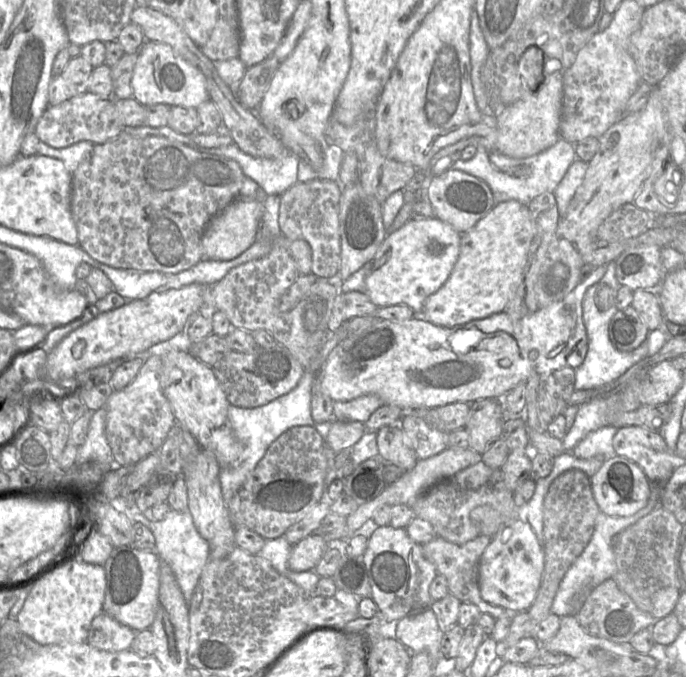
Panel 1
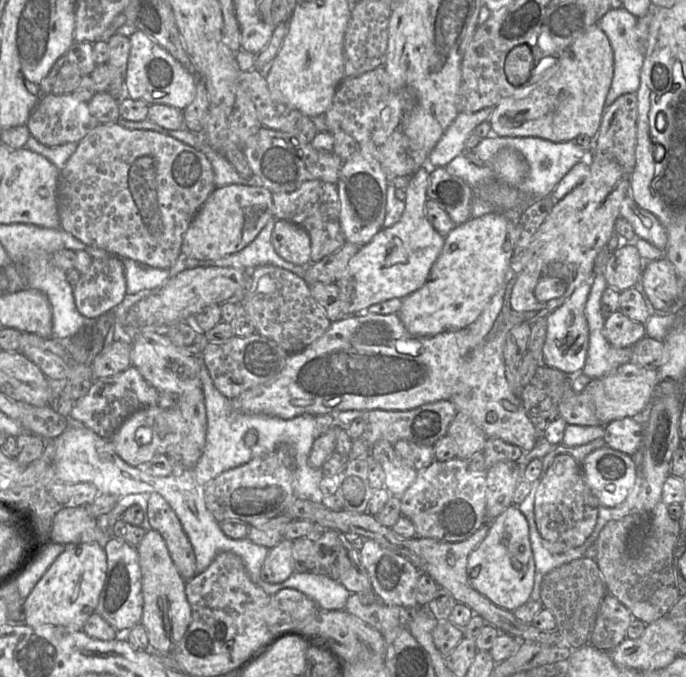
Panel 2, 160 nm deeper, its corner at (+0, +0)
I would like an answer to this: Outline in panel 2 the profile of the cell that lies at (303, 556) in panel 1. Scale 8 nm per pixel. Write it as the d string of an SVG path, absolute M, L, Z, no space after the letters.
M283 539L276 547L270 549L262 566L262 580L269 583L281 583L295 572L293 544L294 541Z

